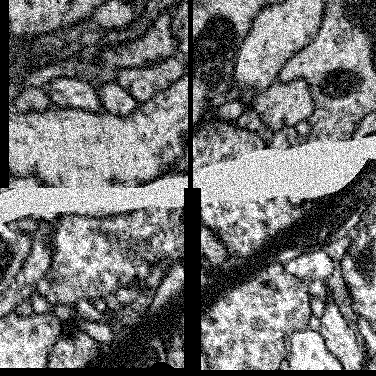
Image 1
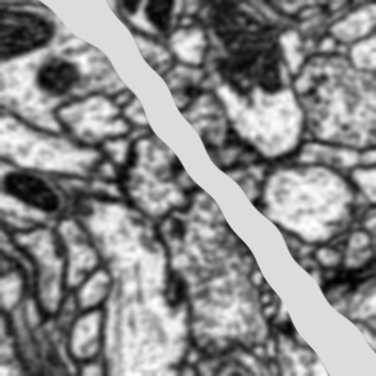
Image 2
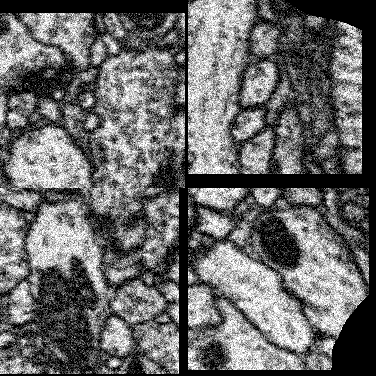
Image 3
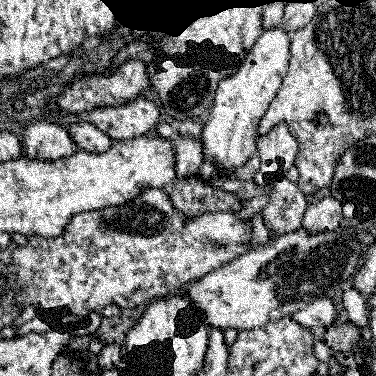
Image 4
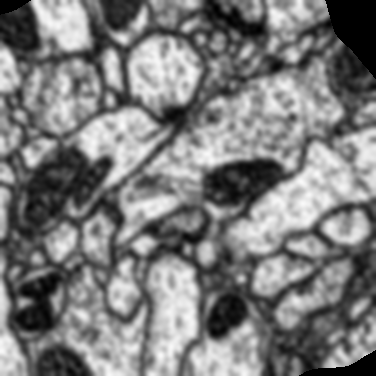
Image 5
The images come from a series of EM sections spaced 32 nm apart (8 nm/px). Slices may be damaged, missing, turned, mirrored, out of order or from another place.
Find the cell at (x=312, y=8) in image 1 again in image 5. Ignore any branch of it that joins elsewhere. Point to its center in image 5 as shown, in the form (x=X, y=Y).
(x=173, y=290)

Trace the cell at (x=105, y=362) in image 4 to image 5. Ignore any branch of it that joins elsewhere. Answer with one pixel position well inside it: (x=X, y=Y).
(x=217, y=43)

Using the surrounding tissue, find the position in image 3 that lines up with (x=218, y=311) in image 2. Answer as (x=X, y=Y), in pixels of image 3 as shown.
(x=144, y=98)

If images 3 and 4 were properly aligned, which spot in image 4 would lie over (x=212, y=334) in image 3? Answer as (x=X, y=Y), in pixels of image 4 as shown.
(x=298, y=123)

